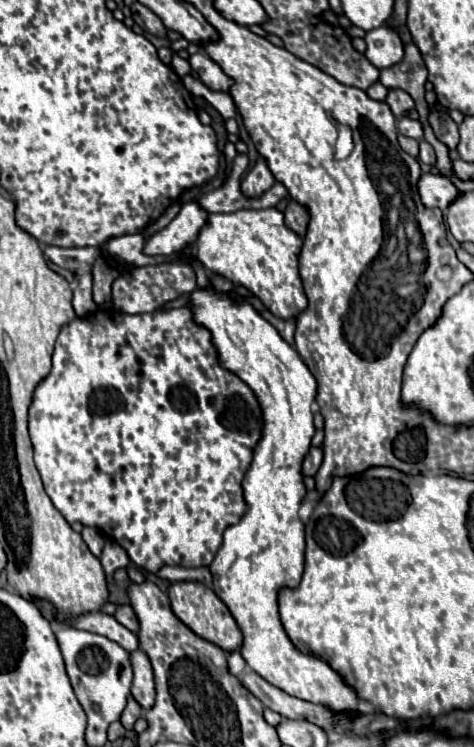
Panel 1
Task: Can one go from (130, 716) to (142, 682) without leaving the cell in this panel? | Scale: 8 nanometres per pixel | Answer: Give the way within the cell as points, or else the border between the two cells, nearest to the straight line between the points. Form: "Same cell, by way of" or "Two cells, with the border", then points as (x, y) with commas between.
Two cells, with the border (130, 696), (133, 696), (133, 699), (135, 699), (135, 701), (137, 701), (137, 703), (141, 705), (141, 707), (145, 711)

